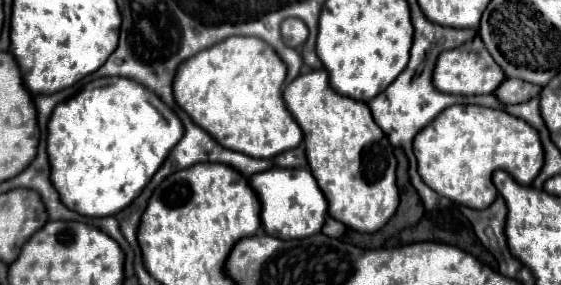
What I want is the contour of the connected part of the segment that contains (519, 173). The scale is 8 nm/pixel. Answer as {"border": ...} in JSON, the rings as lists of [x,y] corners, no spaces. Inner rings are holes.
{"border":[[[451,106],[413,138],[413,154],[421,180],[439,196],[467,208],[487,208],[497,190],[491,182],[495,170],[507,170],[519,184],[531,184],[543,166],[539,134],[523,120],[503,110],[483,106]]]}

